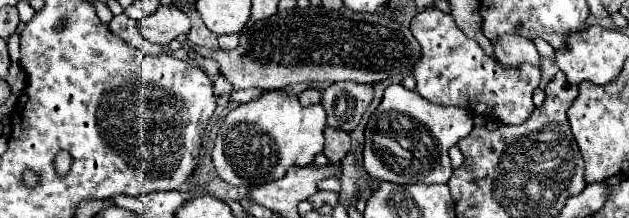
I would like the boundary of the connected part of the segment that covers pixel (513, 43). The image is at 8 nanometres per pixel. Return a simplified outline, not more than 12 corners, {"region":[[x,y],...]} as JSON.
{"region":[[525,37],[493,41],[497,61],[517,67],[539,65],[539,53]]}

